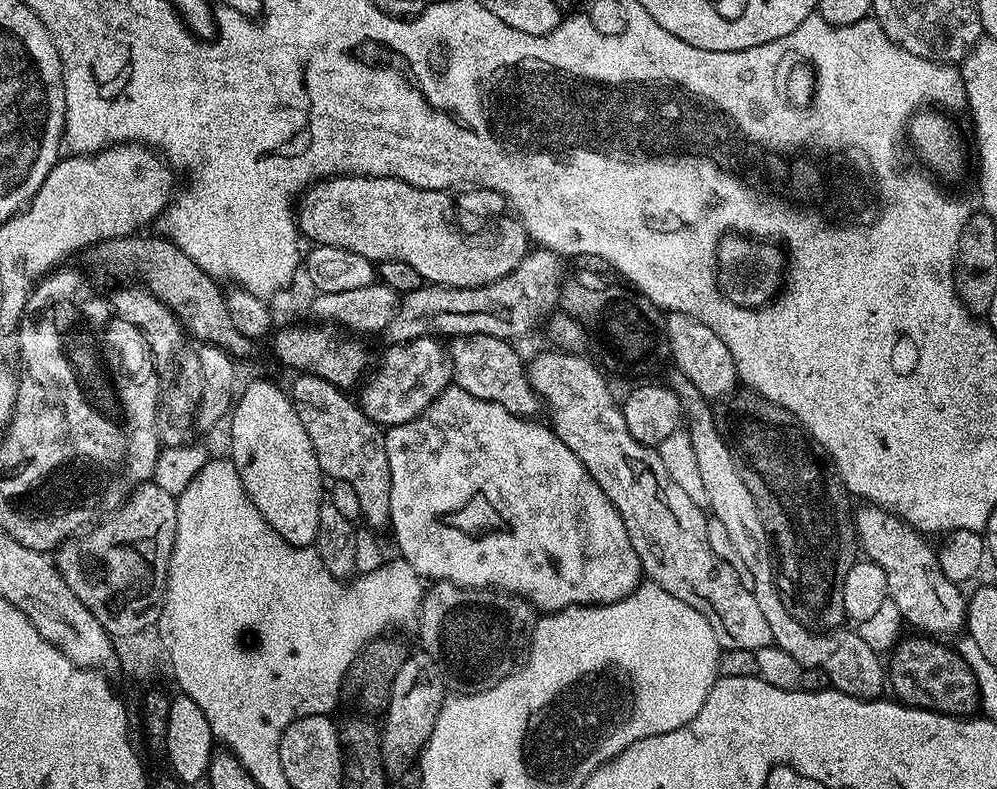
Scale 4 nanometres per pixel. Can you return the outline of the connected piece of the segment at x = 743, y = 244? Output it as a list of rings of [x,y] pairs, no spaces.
[[[729,234],[716,247],[716,282],[720,285],[721,294],[730,302],[747,308],[758,308],[777,295],[785,264],[785,257],[775,243]]]

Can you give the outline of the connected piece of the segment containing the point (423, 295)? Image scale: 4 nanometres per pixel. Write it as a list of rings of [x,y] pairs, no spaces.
[[[533,247],[518,262],[518,266],[501,280],[483,284],[477,288],[447,288],[445,284],[425,283],[423,288],[413,292],[403,293],[396,317],[383,330],[383,339],[388,339],[389,345],[405,344],[414,338],[434,336],[437,338],[451,338],[453,336],[469,336],[470,334],[490,334],[494,338],[515,341],[515,336],[524,336],[536,323],[553,315],[560,304],[560,285],[566,279],[566,268],[562,265],[561,257],[551,252],[549,248]]]

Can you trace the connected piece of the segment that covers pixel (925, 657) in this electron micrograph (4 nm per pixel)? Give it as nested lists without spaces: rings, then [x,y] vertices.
[[[912,634],[909,640],[901,639],[891,649],[890,657],[886,660],[886,684],[891,695],[899,703],[907,704],[910,708],[924,708],[928,712],[940,712],[943,716],[959,716],[968,718],[973,715],[972,711],[980,708],[979,686],[973,669],[964,665],[964,660],[956,652],[950,649],[936,638],[927,638],[922,634]]]

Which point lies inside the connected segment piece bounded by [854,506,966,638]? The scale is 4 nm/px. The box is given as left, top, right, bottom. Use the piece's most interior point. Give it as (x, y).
(926, 598)

